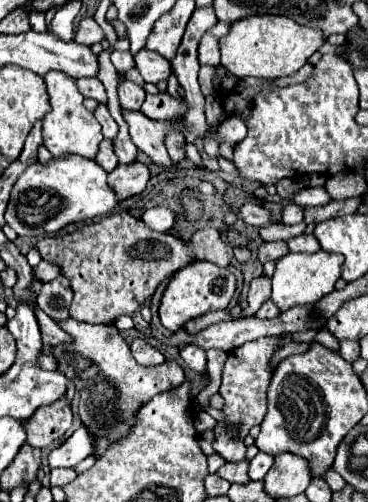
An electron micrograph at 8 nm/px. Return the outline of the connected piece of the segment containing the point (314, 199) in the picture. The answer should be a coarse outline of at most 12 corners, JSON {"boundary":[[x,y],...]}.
{"boundary":[[304,188],[292,196],[294,204],[322,206],[330,202],[324,188]]}

